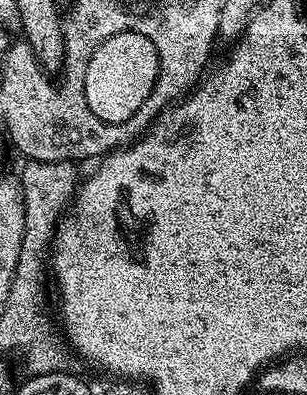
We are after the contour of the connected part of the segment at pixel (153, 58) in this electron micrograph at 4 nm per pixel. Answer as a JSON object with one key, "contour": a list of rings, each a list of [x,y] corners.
{"contour":[[[125,31],[98,46],[87,64],[84,92],[90,111],[110,126],[128,121],[147,99],[158,76],[156,45],[137,32]]]}

